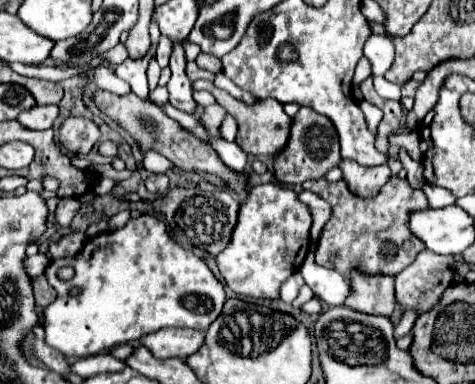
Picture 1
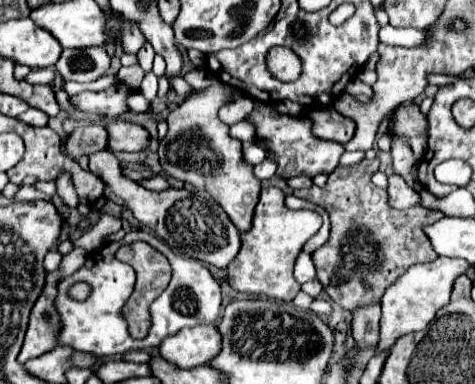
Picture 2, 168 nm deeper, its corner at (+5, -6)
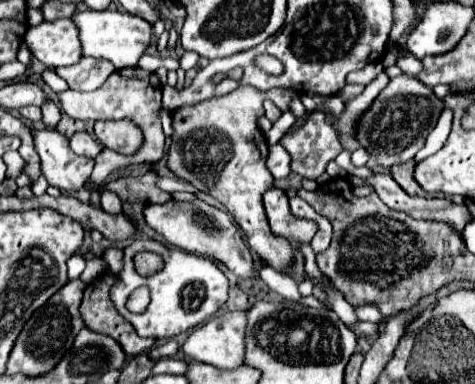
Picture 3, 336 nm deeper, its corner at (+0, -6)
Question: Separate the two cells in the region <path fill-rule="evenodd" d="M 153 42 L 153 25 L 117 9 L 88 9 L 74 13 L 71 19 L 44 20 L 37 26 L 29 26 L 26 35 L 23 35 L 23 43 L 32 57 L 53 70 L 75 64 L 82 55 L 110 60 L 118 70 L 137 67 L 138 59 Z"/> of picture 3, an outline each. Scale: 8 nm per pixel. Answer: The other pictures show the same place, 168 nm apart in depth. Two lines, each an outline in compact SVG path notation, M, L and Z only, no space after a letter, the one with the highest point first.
M84 10L76 12L71 21L78 29L79 43L84 56L110 60L114 67L121 68L137 67L138 59L143 55L145 49L154 42L153 25L127 14L126 11L118 10Z
M71 19L44 20L37 26L29 26L23 43L35 60L54 70L75 64L83 55L78 33Z

